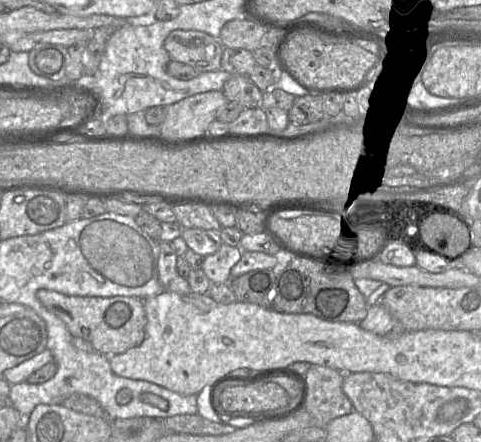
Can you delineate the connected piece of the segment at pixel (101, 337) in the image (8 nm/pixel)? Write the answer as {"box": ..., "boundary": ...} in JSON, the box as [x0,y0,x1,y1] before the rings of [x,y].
{"box":[37,289,147,357],"boundary":[[[48,289],[38,290],[37,298],[65,322],[73,337],[85,339],[92,344],[96,352],[108,357],[140,345],[145,338],[147,317],[144,299],[128,296],[70,296]]]}

